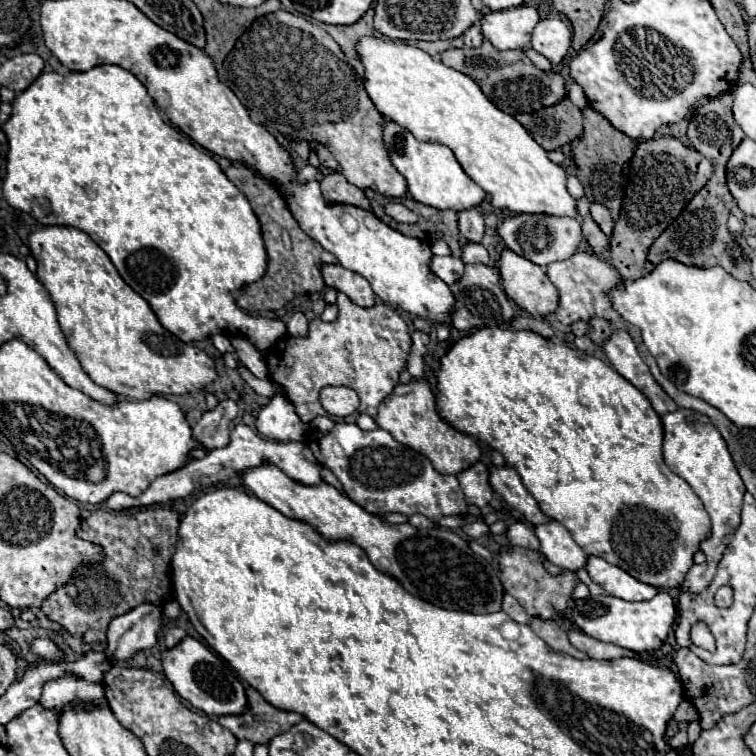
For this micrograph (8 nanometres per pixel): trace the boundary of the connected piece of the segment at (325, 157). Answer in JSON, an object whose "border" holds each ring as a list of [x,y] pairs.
{"border":[[[317,146],[317,156],[319,156],[319,162],[321,162],[321,166],[325,166],[325,168],[329,168],[329,170],[339,170],[339,164],[337,164],[337,160],[333,158],[333,154],[325,148],[325,146]]]}

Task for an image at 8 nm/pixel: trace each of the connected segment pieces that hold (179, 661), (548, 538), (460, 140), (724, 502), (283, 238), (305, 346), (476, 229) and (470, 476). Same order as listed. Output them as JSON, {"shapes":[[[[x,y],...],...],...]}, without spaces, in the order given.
{"shapes":[[[[187,636],[175,648],[163,652],[163,670],[167,680],[173,684],[175,692],[191,706],[203,710],[209,716],[243,714],[247,710],[243,680],[237,678],[237,674],[227,666],[227,662],[221,656],[217,656],[191,636]]],[[[557,520],[537,524],[535,534],[541,542],[541,554],[545,554],[553,564],[565,570],[579,570],[587,564],[587,554],[583,552],[583,548]]],[[[363,36],[357,40],[355,50],[363,66],[363,86],[377,110],[385,118],[409,130],[417,140],[437,142],[451,148],[465,174],[487,192],[495,208],[507,208],[517,214],[527,212],[579,218],[577,202],[571,198],[565,186],[565,170],[547,158],[547,152],[529,136],[529,132],[511,114],[505,114],[495,104],[491,104],[489,98],[469,76],[445,66],[443,62],[433,60],[427,52],[405,42],[387,42],[377,36]]],[[[679,408],[679,410],[663,416],[663,426],[665,426],[663,456],[665,456],[667,466],[693,488],[693,492],[701,498],[701,502],[711,518],[711,538],[701,542],[701,550],[705,552],[707,560],[703,566],[691,568],[681,586],[681,590],[699,594],[713,580],[717,562],[721,560],[725,546],[729,544],[733,532],[737,530],[737,526],[741,522],[741,502],[743,502],[745,486],[743,486],[743,480],[733,464],[733,458],[727,450],[725,440],[721,438],[719,430],[715,428],[715,424],[711,422],[709,416],[699,414],[695,410]]],[[[239,162],[231,164],[225,170],[225,174],[251,202],[251,208],[261,222],[265,250],[269,256],[269,266],[267,266],[265,276],[259,282],[247,286],[245,292],[237,298],[239,308],[243,308],[245,312],[279,310],[293,298],[297,298],[301,294],[311,294],[311,292],[305,292],[305,286],[317,286],[317,292],[321,292],[325,288],[325,282],[321,276],[321,264],[337,264],[337,258],[333,254],[325,252],[325,248],[319,242],[311,240],[301,230],[299,222],[293,218],[293,214],[287,206],[285,196],[281,194],[281,190],[275,184],[271,184],[267,178],[259,176],[255,170],[251,170]]],[[[339,292],[337,308],[339,316],[335,322],[327,324],[321,318],[315,318],[309,322],[309,334],[305,338],[283,336],[265,354],[271,380],[285,390],[297,416],[307,424],[315,416],[329,416],[319,402],[323,386],[349,386],[361,400],[361,406],[351,416],[331,416],[333,422],[355,422],[359,414],[377,416],[377,406],[393,392],[399,382],[399,372],[407,366],[411,338],[407,324],[391,306],[377,304],[373,308],[361,308]]],[[[469,208],[469,210],[461,210],[459,212],[459,230],[461,236],[469,242],[481,242],[483,234],[485,234],[485,224],[483,224],[483,216],[477,208]]],[[[475,462],[473,466],[469,466],[469,470],[457,474],[457,478],[463,488],[467,504],[475,504],[479,508],[489,504],[493,488],[489,484],[489,468],[483,462]]]]}

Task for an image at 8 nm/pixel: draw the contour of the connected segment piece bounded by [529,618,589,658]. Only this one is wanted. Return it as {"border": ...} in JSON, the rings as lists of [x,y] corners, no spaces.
{"border":[[[531,618],[529,626],[531,626],[533,632],[535,632],[539,638],[543,638],[553,650],[563,652],[563,654],[569,654],[569,656],[573,656],[573,658],[589,658],[589,656],[585,656],[583,652],[575,650],[575,648],[569,644],[569,640],[567,640],[567,632],[565,632],[565,628],[563,628],[557,620]]]}

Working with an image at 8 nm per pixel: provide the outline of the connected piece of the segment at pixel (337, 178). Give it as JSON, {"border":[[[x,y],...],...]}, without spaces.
{"border":[[[331,172],[323,178],[323,196],[329,204],[351,204],[363,210],[369,208],[369,200],[365,198],[363,190],[347,182],[341,172]]]}

